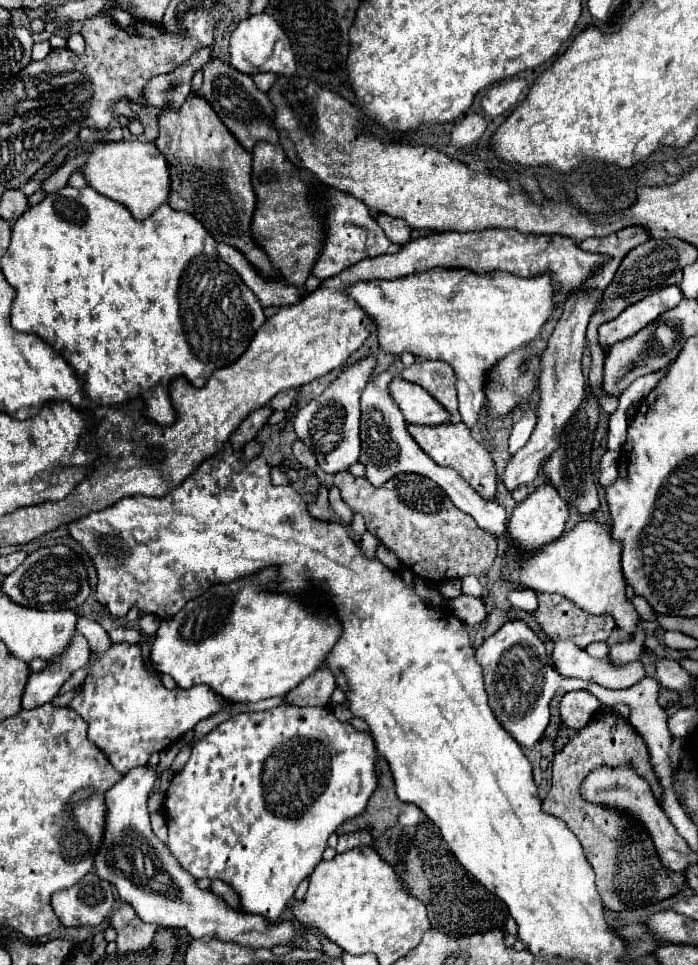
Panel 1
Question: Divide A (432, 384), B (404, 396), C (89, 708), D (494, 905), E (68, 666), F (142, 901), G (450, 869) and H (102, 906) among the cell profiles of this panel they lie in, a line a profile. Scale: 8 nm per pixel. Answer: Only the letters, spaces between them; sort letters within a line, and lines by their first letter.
A
B
C
D G
E
F
H

